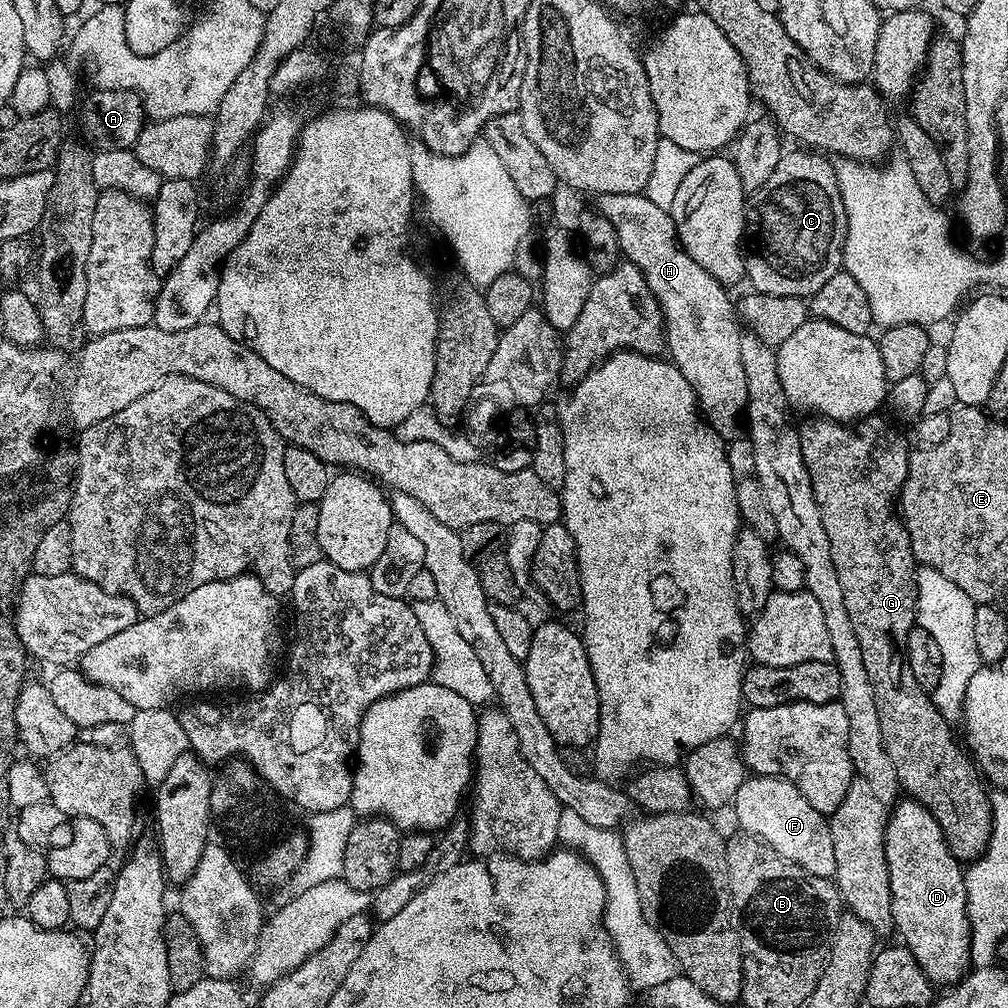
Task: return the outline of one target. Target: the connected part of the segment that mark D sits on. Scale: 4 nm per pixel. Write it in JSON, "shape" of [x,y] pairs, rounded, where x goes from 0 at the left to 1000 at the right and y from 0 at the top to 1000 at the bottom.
{"shape":[[[904,792],[890,793],[889,797],[884,799],[881,808],[881,818],[879,819],[879,831],[877,832],[877,842],[879,843],[879,859],[883,863],[883,891],[885,892],[885,916],[888,924],[893,924],[896,939],[903,942],[903,946],[907,946],[907,950],[911,950],[911,958],[915,958],[915,962],[919,966],[919,970],[926,978],[943,978],[951,976],[959,969],[962,961],[965,959],[964,943],[962,942],[962,935],[964,934],[964,920],[960,914],[960,900],[958,899],[958,879],[956,878],[957,862],[954,860],[953,854],[946,851],[946,847],[942,843],[942,839],[938,835],[938,831],[935,827],[935,819],[931,819],[931,815],[927,815],[927,808],[923,808],[923,804],[919,804],[919,800],[915,800],[910,794]]]}

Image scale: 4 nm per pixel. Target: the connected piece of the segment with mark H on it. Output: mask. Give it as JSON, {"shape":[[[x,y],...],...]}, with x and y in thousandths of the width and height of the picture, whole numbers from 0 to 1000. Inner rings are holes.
{"shape":[[[638,190],[629,192],[597,192],[593,195],[593,209],[597,211],[613,228],[613,240],[618,257],[624,262],[633,264],[641,276],[641,284],[649,292],[653,304],[659,313],[659,336],[661,349],[666,360],[685,379],[685,383],[690,392],[690,400],[694,402],[694,408],[703,423],[717,435],[719,438],[726,438],[730,432],[736,429],[736,414],[742,404],[742,392],[740,391],[740,371],[736,367],[736,343],[734,331],[735,318],[728,307],[728,298],[722,295],[723,287],[714,282],[681,248],[675,243],[675,237],[671,231],[671,225],[667,219],[664,207],[657,204],[649,204],[645,196]]]}

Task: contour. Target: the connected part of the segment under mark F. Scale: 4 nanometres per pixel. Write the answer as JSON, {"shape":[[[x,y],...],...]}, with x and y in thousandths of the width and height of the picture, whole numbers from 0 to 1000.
{"shape":[[[743,769],[736,780],[732,780],[729,802],[735,826],[750,829],[760,839],[776,847],[776,851],[796,859],[796,863],[804,863],[804,867],[828,870],[827,831],[823,831],[822,811],[808,804],[808,800],[796,792],[792,780],[777,770]]]}

